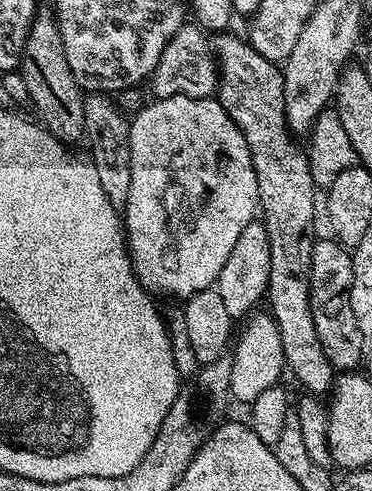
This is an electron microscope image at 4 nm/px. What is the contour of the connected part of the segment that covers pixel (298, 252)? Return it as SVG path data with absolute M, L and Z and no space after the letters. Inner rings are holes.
M222 32L213 39L212 53L218 64L218 102L228 112L228 116L240 128L244 140L248 144L248 152L252 156L252 164L258 181L258 209L260 221L266 226L268 243L271 245L271 272L268 276L264 297L268 304L268 313L274 318L276 328L280 332L280 344L284 344L284 360L286 370L299 382L307 394L322 396L333 387L336 371L334 365L324 356L324 347L320 344L320 336L316 336L316 324L312 320L310 309L310 265L312 264L312 248L315 239L310 238L310 225L314 222L314 193L316 187L310 171L310 160L305 149L297 146L295 135L290 133L284 116L284 76L282 66L268 60L252 48L245 37L237 38L231 32Z

